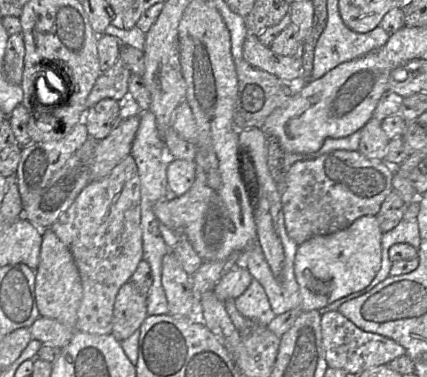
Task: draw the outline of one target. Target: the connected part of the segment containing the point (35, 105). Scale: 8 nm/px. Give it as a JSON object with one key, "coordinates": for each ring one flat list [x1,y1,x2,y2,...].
{"coordinates":[[49,63,40,64,41,71,38,71,34,76,31,76,30,85,26,92,25,104,29,114,32,115,33,113,34,118,43,129,52,130,54,133,60,133,66,129,67,120,54,113,54,104,41,104,37,97,37,80,39,77,45,76,45,70,51,69,48,67,49,65]]}

